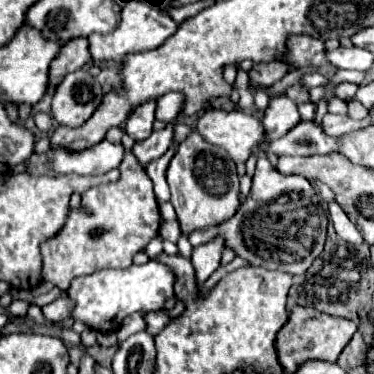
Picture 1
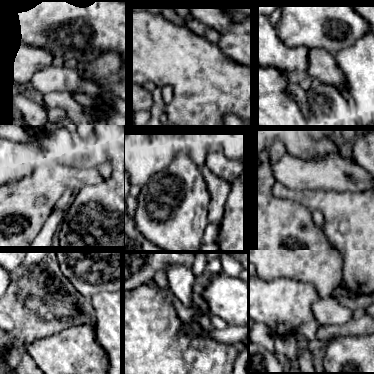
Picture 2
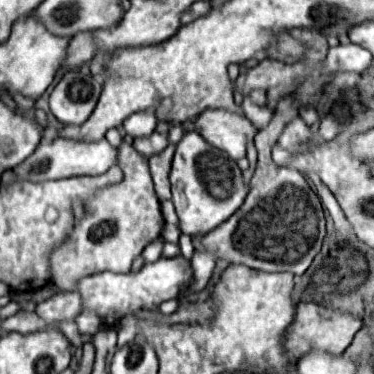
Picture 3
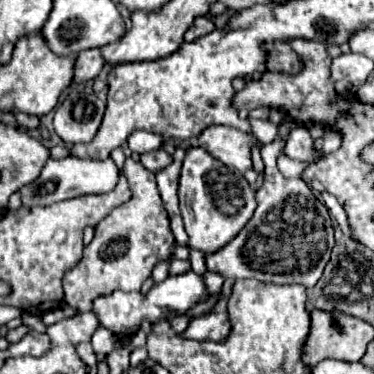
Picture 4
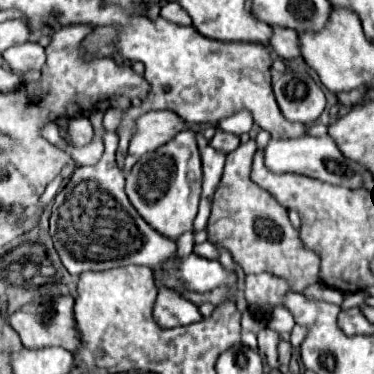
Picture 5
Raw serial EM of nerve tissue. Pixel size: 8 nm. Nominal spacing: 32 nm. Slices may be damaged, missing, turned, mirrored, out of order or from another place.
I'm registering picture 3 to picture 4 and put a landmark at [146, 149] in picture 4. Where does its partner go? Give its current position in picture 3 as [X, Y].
[140, 131]

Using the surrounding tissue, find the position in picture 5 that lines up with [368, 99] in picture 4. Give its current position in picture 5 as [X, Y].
[9, 89]

